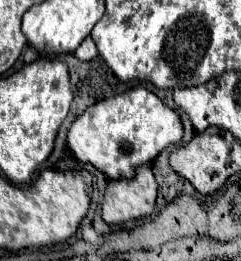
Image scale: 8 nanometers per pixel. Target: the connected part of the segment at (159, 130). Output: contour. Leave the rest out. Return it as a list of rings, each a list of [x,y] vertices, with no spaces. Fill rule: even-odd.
[[[135,86],[123,94],[105,98],[89,106],[69,128],[67,144],[75,158],[83,164],[93,164],[107,178],[133,178],[135,168],[151,164],[159,152],[183,138],[183,122],[179,114],[165,106],[145,86]]]

